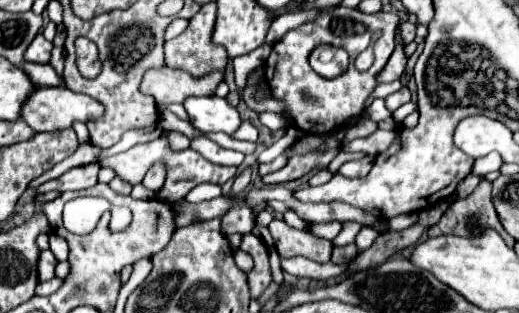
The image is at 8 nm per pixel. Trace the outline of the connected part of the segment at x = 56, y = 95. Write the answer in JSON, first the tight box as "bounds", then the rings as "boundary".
{"bounds":[22,86,104,132],"boundary":[[[56,86],[56,88],[36,88],[34,94],[24,102],[22,106],[22,120],[34,128],[36,132],[52,132],[52,130],[64,130],[72,128],[74,122],[92,122],[96,118],[104,116],[104,104],[98,100],[74,92],[66,86]]]}

